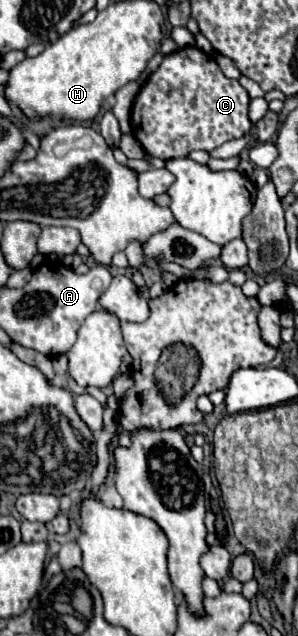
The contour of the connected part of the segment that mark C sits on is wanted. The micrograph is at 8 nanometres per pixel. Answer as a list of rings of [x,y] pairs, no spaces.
[[[188,46],[168,54],[158,66],[158,70],[150,74],[150,78],[134,98],[130,126],[132,126],[134,138],[142,144],[146,154],[154,158],[162,158],[162,160],[182,158],[182,156],[188,156],[192,150],[212,152],[220,144],[240,138],[250,130],[248,102],[250,102],[248,92],[240,86],[238,80],[226,78],[218,68],[218,64],[214,62],[214,58],[206,56],[206,52],[202,52],[196,46]]]

